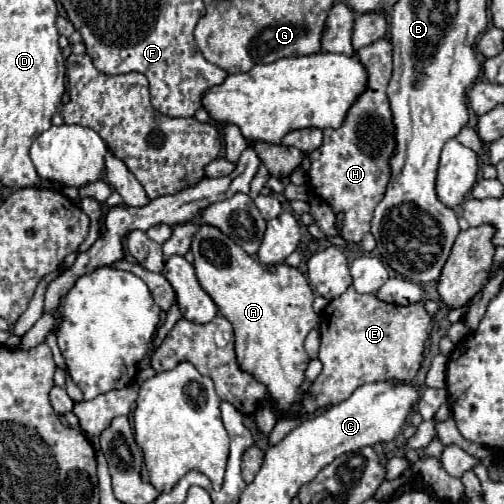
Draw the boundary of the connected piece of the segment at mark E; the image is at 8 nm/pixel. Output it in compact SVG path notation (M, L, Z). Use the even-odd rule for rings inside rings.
M349 286L339 298L323 308L319 330L319 360L323 362L323 370L313 382L301 414L315 412L319 406L339 404L347 400L355 388L375 380L397 378L411 382L421 368L425 342L433 332L433 322L423 304L387 304L375 294L359 294Z

